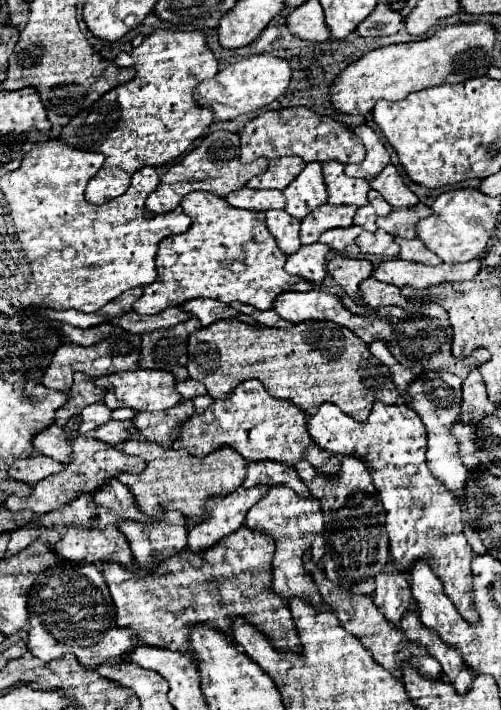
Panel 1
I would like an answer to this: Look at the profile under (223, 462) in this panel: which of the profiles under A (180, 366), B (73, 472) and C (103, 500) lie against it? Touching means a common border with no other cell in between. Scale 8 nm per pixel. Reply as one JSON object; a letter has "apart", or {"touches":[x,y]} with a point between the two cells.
{"A":"apart","B":{"touches":[134,455]},"C":{"touches":[140,509]}}

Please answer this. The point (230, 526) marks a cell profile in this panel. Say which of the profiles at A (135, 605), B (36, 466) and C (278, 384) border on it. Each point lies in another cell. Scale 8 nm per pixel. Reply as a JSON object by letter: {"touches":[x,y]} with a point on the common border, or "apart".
{"A":{"touches":[215,544]},"B":"apart","C":"apart"}

